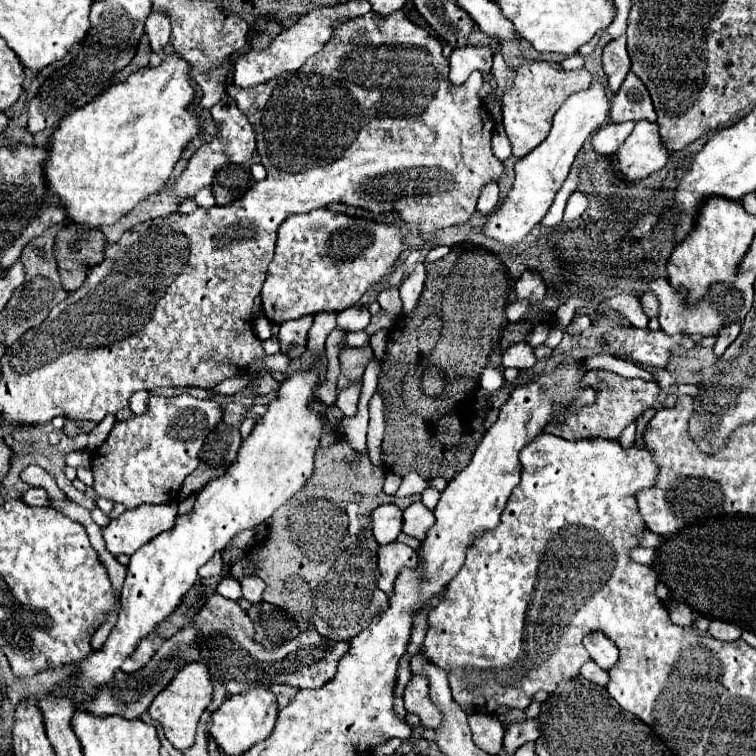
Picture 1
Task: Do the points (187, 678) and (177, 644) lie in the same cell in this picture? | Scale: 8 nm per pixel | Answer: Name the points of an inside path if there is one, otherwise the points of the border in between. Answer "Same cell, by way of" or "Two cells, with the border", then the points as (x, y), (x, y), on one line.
Two cells, with the border (147, 711), (152, 701), (167, 688), (170, 681), (180, 672), (180, 669), (184, 668), (184, 665), (202, 662)

